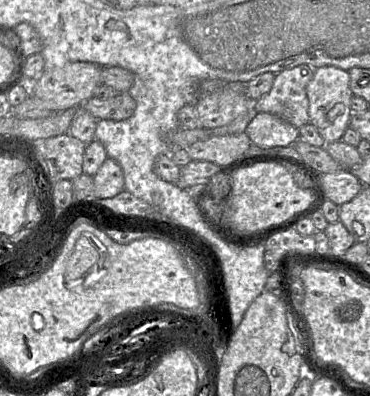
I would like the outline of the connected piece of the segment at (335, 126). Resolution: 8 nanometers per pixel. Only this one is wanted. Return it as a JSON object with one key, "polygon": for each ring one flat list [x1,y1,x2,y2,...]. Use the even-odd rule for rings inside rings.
{"polygon":[[334,66,319,67,306,87,309,123,316,127,326,143,341,140,350,125,350,102,353,97,348,71]]}

